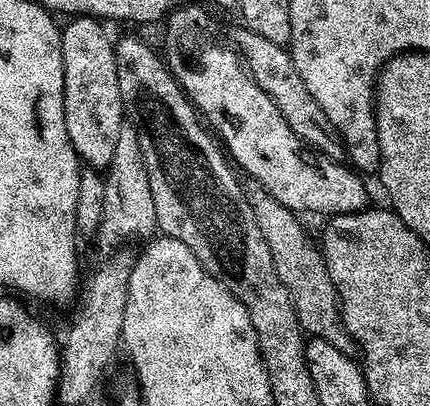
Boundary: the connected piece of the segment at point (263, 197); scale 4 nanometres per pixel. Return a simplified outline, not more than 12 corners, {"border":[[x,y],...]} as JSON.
{"border":[[260,187],[256,226],[303,333],[356,352],[319,245]]}

